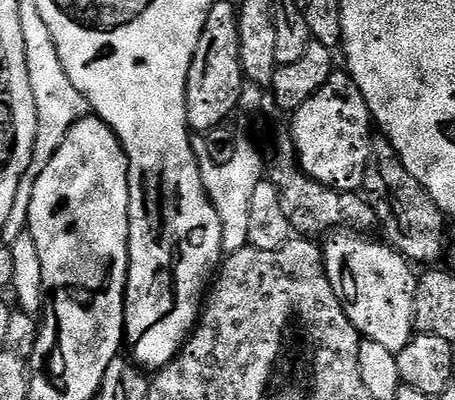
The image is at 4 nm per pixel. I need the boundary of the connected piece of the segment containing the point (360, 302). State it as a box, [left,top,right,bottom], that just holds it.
[323,231,417,354]

